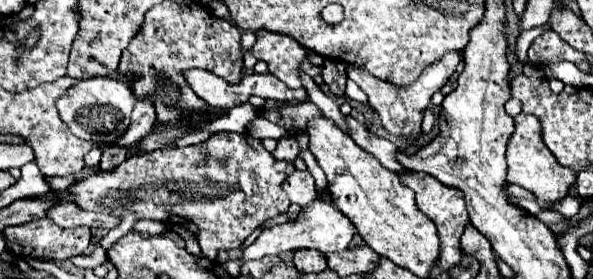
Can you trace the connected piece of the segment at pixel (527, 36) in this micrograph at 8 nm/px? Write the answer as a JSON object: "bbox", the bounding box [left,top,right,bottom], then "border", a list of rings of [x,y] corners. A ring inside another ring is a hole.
{"bbox":[515,22,551,63],"border":[[[547,22],[545,25],[541,27],[530,29],[520,33],[515,47],[517,58],[523,63],[526,63],[528,61],[527,51],[530,45],[532,44],[532,41],[534,41],[536,37],[540,36],[544,31],[550,29],[551,25],[549,22]]]}

